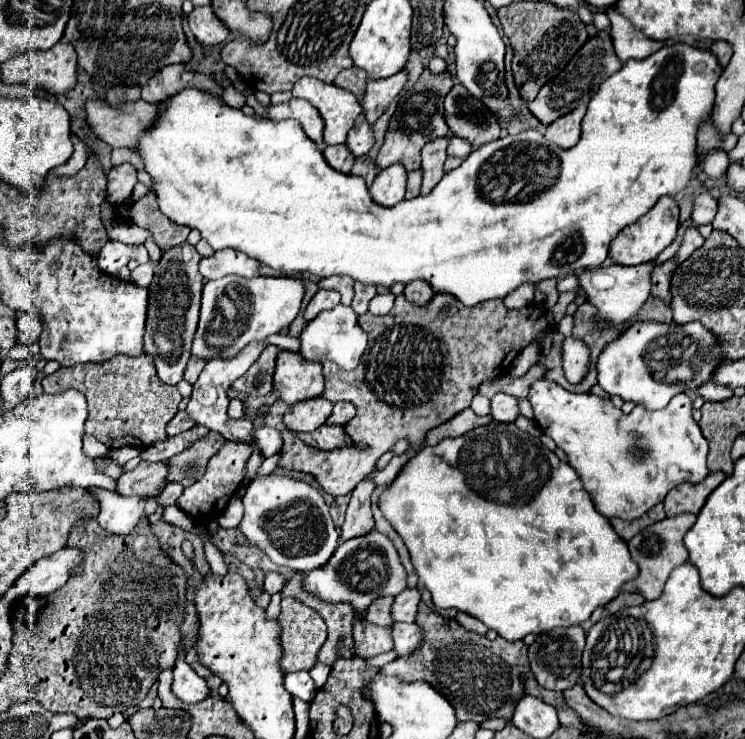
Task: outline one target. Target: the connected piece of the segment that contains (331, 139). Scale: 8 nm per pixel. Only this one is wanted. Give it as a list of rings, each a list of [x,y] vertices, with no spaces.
[[[300,78],[292,88],[292,96],[308,100],[314,108],[320,110],[320,116],[326,122],[326,144],[346,142],[348,130],[362,112],[358,98],[350,90],[340,90],[336,84],[324,84],[316,78]]]

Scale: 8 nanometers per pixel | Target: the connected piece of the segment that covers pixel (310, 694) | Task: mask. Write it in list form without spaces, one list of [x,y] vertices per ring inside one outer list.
[[[292,672],[292,674],[286,674],[284,680],[286,680],[286,690],[292,696],[302,698],[308,703],[316,696],[316,686],[308,672]]]

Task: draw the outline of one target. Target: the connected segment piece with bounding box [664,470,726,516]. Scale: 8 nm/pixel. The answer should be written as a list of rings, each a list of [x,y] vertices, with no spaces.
[[[710,472],[702,482],[698,484],[690,484],[690,482],[682,482],[680,486],[674,486],[672,492],[666,494],[664,498],[664,510],[668,516],[676,516],[676,514],[684,514],[684,512],[692,512],[698,514],[700,508],[704,506],[708,494],[726,478],[726,474],[718,472]]]

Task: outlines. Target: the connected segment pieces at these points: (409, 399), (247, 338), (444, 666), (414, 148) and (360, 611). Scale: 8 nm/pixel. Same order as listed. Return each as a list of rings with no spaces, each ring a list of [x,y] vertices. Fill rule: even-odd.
[[[400,294],[400,296],[396,296],[394,308],[386,316],[374,316],[374,314],[366,312],[358,318],[358,322],[368,332],[368,348],[364,352],[364,358],[360,360],[360,366],[356,366],[356,370],[352,370],[352,372],[344,372],[334,362],[322,364],[324,366],[324,396],[332,402],[348,400],[348,402],[356,404],[356,410],[358,410],[356,416],[344,426],[344,432],[348,434],[352,446],[342,446],[342,450],[324,452],[324,450],[306,446],[290,430],[282,432],[284,446],[282,446],[280,466],[316,476],[316,480],[320,482],[324,492],[328,492],[332,496],[350,494],[354,490],[354,486],[360,482],[360,478],[370,474],[374,470],[378,458],[382,454],[386,454],[400,438],[408,438],[410,446],[418,446],[430,428],[444,424],[446,420],[450,420],[452,416],[456,416],[458,412],[468,408],[474,398],[476,386],[484,380],[504,376],[504,372],[510,368],[510,364],[518,356],[518,352],[528,342],[538,338],[540,334],[542,334],[540,362],[548,368],[548,376],[546,376],[548,380],[558,382],[560,386],[564,386],[572,392],[588,392],[590,386],[596,384],[594,364],[590,364],[590,372],[584,376],[582,382],[570,384],[566,380],[564,370],[562,370],[562,360],[560,360],[564,336],[560,332],[556,332],[554,326],[546,324],[544,308],[538,308],[534,304],[524,306],[520,310],[508,310],[502,304],[502,300],[488,300],[488,302],[480,302],[478,306],[468,308],[468,306],[460,304],[458,298],[452,298],[450,294],[436,294],[426,308],[420,308],[420,306],[410,304],[404,298],[404,294]]]
[[[226,276],[220,280],[210,280],[202,290],[202,310],[200,324],[192,342],[192,356],[202,360],[212,358],[234,358],[248,342],[266,340],[288,328],[296,318],[304,296],[304,286],[298,278],[242,278]]]
[[[424,602],[418,604],[416,622],[424,628],[422,648],[408,658],[388,662],[380,672],[400,680],[426,680],[450,700],[460,722],[512,718],[516,702],[526,696],[524,674],[530,672],[528,646],[522,640],[506,642],[500,636],[488,640],[486,636],[462,628],[456,620],[432,612]]]
[[[424,68],[420,80],[414,84],[414,94],[410,98],[406,98],[404,102],[400,102],[396,114],[390,120],[388,132],[386,132],[386,142],[380,148],[380,154],[376,158],[376,164],[380,168],[386,168],[394,162],[402,162],[406,166],[406,170],[416,170],[420,168],[420,150],[426,142],[438,138],[438,136],[446,136],[450,130],[444,122],[444,96],[450,92],[452,88],[452,74],[440,72],[440,74],[432,74],[428,68]]]
[[[372,530],[372,534],[364,534],[364,538],[342,542],[324,566],[304,572],[304,586],[310,594],[328,604],[350,604],[356,618],[362,620],[368,612],[368,606],[376,598],[390,595],[395,597],[406,588],[406,570],[392,540],[386,534]]]

